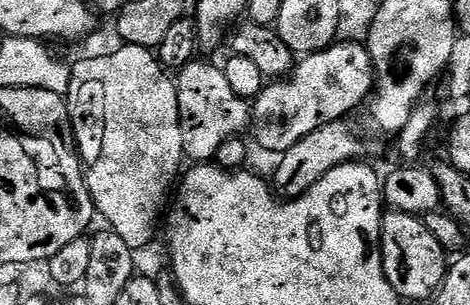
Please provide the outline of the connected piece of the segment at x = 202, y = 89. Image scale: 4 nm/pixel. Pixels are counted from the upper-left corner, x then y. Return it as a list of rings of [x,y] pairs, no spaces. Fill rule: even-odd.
[[[197,58],[182,69],[175,77],[178,90],[178,110],[182,126],[182,142],[184,154],[192,162],[208,162],[213,159],[222,146],[222,142],[235,140],[240,132],[249,127],[249,101],[238,98],[233,88],[226,82],[223,67],[203,64],[203,59]]]

